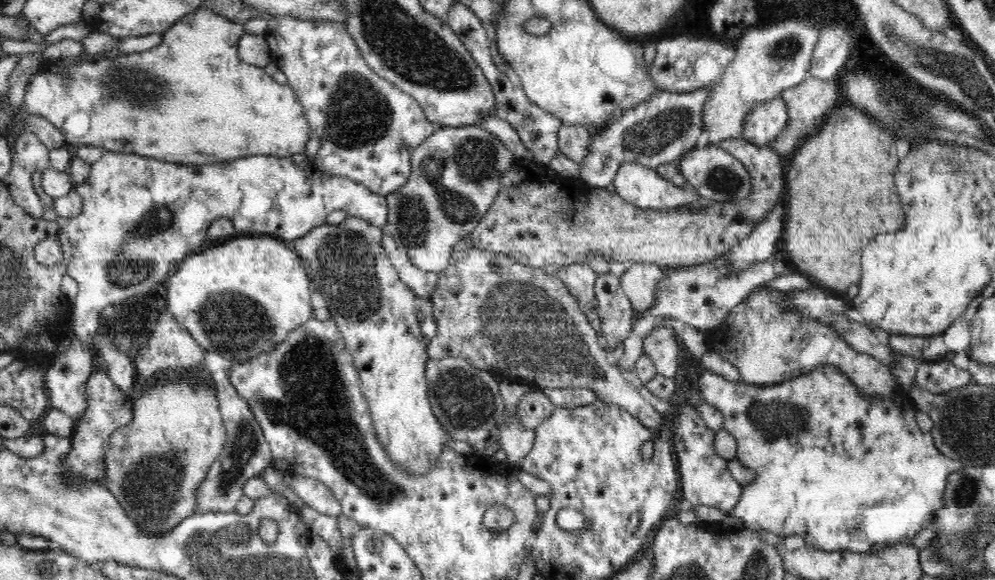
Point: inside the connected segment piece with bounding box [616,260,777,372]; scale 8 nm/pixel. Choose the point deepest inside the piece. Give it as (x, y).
(701, 296)

